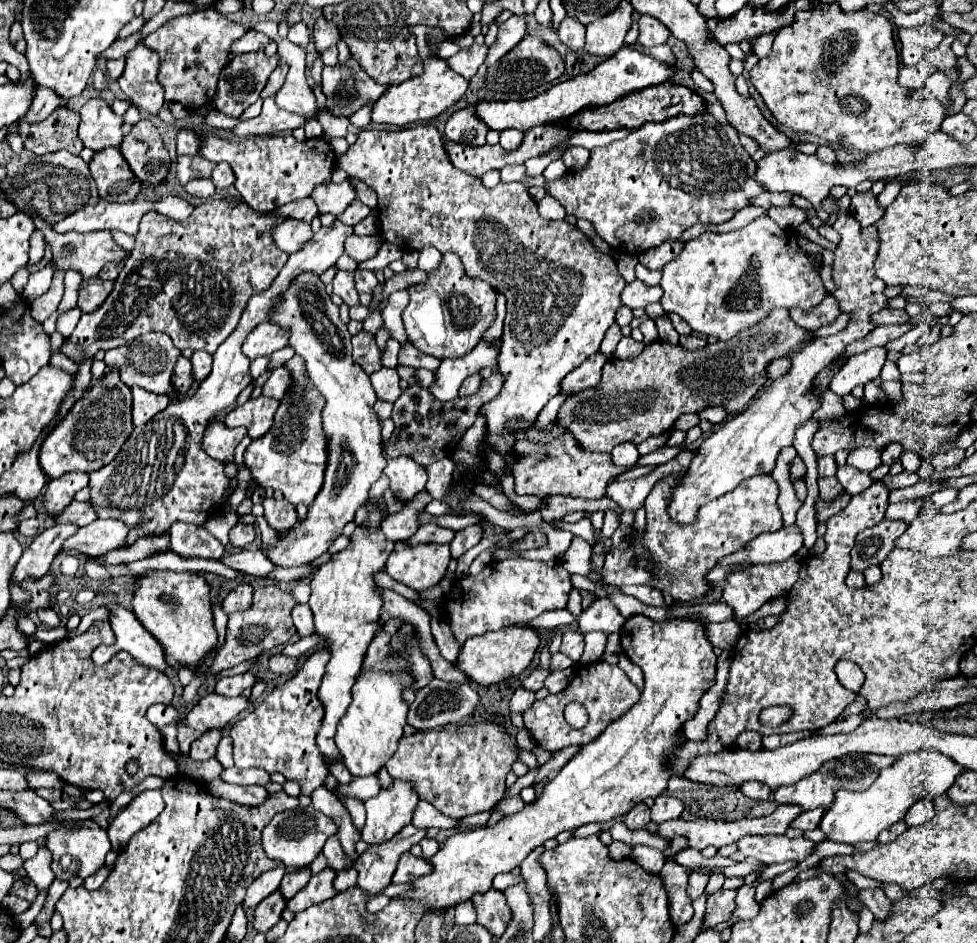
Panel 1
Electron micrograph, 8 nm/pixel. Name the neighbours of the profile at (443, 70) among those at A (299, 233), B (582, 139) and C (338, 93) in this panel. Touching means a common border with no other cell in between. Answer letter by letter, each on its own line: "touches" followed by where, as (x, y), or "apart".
A: apart
B: apart
C: touches (380, 96)

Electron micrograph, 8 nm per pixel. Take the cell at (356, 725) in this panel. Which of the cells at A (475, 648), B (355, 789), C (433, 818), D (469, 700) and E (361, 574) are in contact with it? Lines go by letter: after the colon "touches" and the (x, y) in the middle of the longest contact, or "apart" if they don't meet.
A: apart
B: touches (365, 776)
C: apart
D: touches (407, 714)
E: touches (341, 717)

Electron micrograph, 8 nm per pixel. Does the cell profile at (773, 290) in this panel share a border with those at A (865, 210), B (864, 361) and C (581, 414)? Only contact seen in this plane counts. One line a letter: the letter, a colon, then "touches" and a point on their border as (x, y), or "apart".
A: apart
B: apart
C: touches (754, 324)

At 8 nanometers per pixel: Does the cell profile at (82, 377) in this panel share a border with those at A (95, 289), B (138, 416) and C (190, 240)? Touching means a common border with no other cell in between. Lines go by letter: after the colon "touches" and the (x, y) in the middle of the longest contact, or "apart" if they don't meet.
A: apart
B: apart
C: touches (84, 358)

